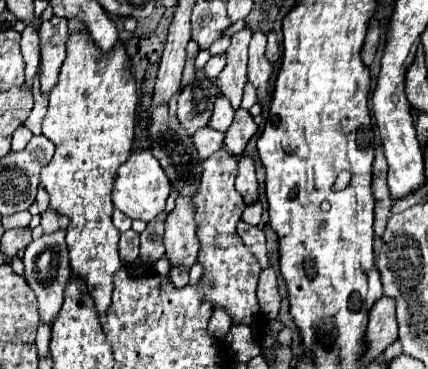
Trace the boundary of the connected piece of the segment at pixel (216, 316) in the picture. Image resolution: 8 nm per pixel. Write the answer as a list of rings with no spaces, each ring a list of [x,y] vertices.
[[[215,309],[208,323],[210,334],[217,339],[223,339],[229,333],[229,329],[231,329],[231,317],[225,311]]]

